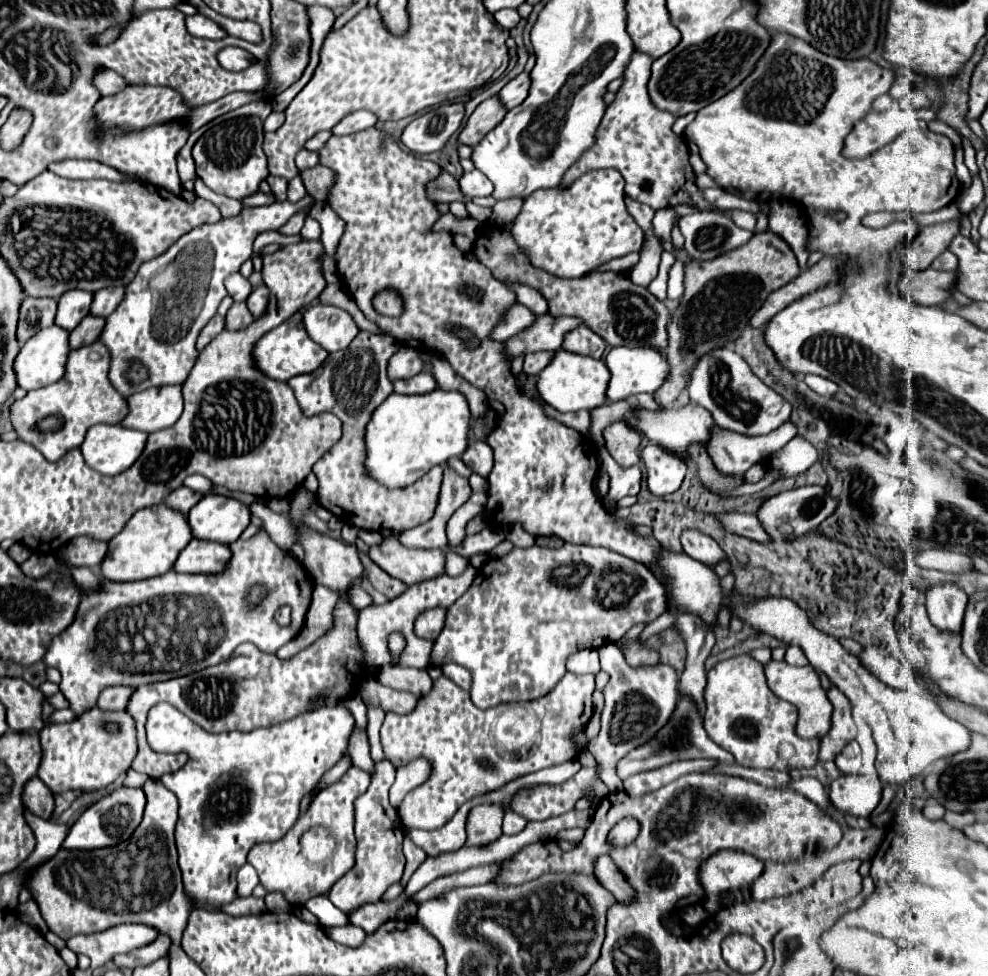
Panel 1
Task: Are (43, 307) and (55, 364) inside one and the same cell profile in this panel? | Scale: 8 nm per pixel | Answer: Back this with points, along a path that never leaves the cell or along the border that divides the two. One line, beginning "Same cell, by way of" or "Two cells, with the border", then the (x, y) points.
Two cells, with the border (21, 346), (32, 335), (35, 335), (38, 330), (54, 325)

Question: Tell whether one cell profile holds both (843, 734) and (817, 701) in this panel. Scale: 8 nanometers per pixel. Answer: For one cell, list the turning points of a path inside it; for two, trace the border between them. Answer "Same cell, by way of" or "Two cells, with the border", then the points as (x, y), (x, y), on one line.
Two cells, with the border (821, 739), (830, 730), (831, 718), (833, 713), (832, 704), (829, 700), (829, 697), (827, 696), (826, 691)

